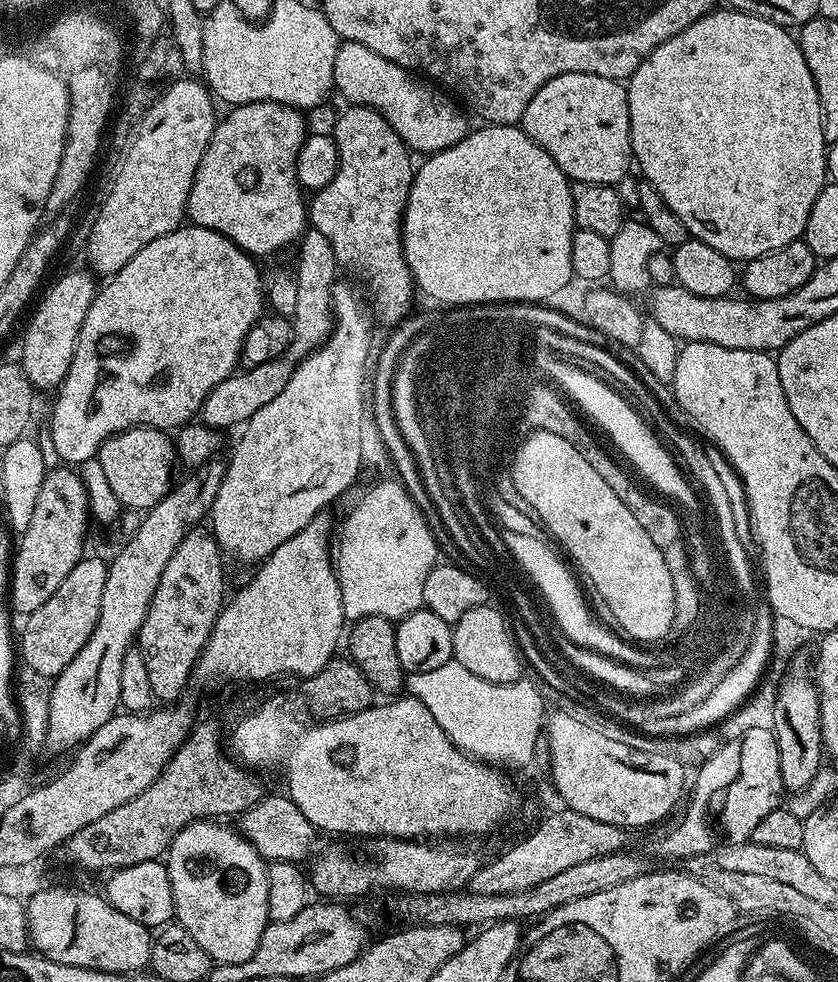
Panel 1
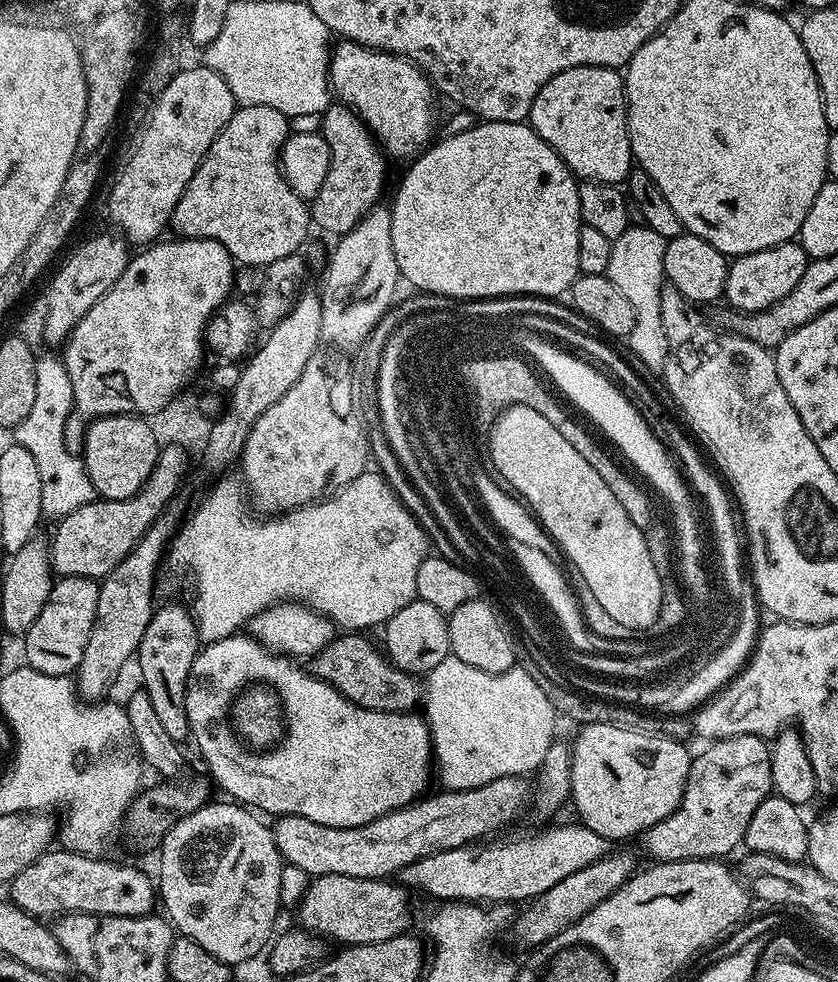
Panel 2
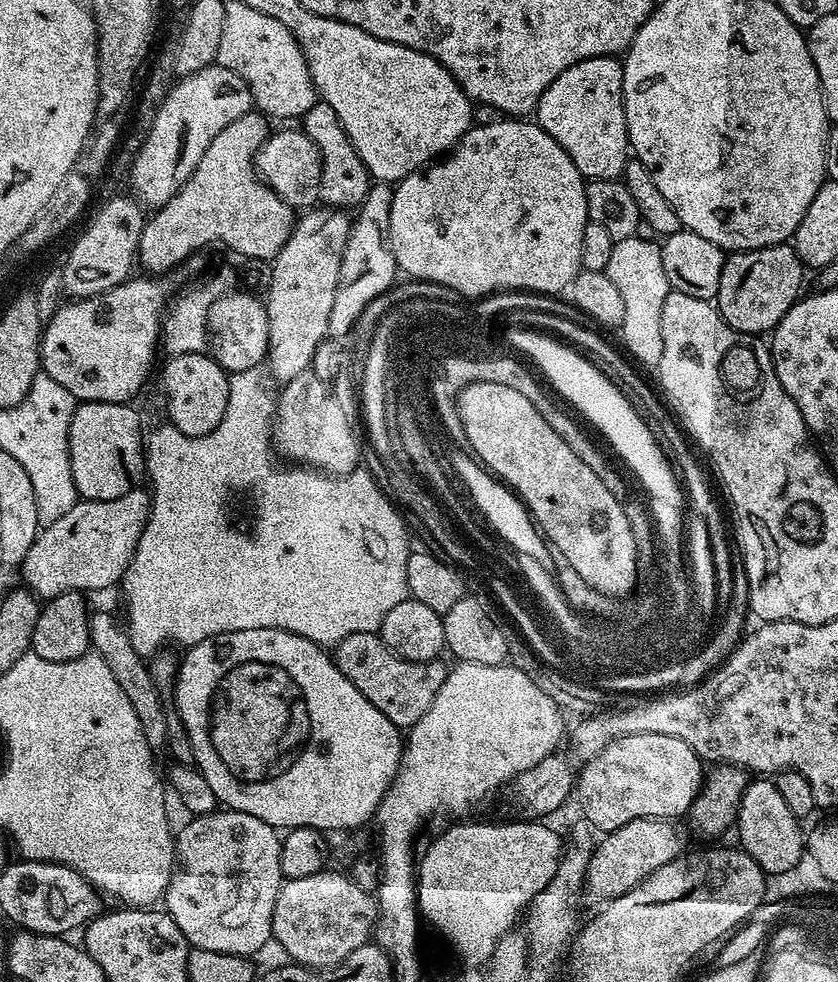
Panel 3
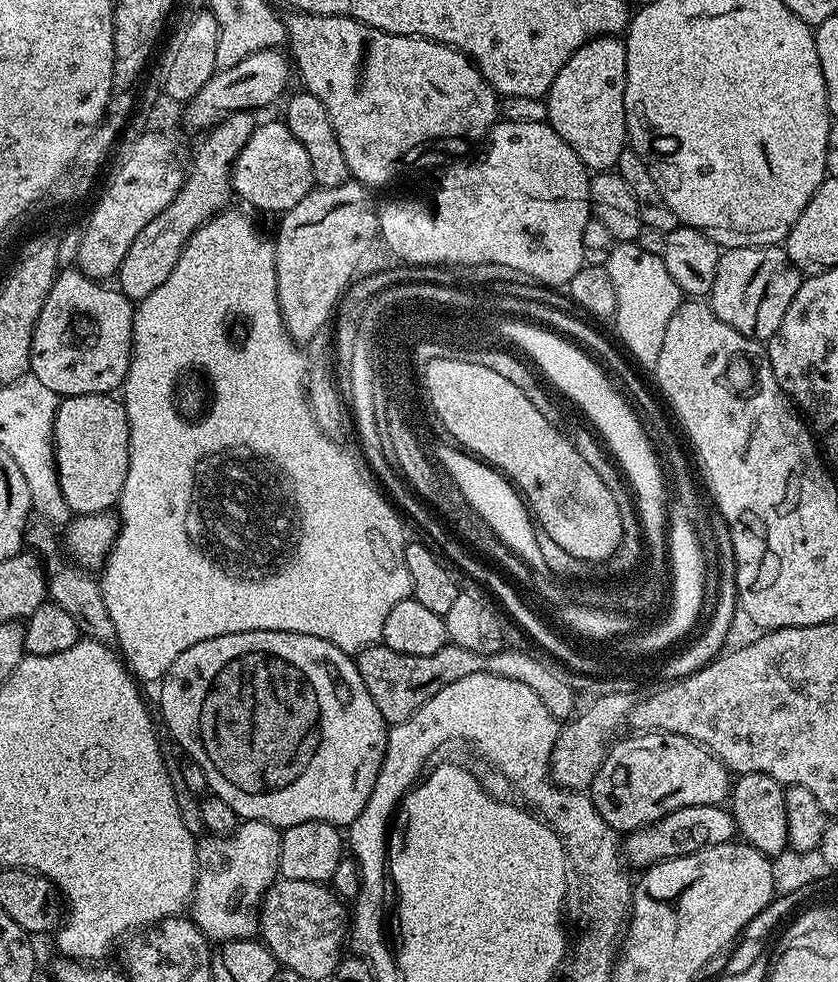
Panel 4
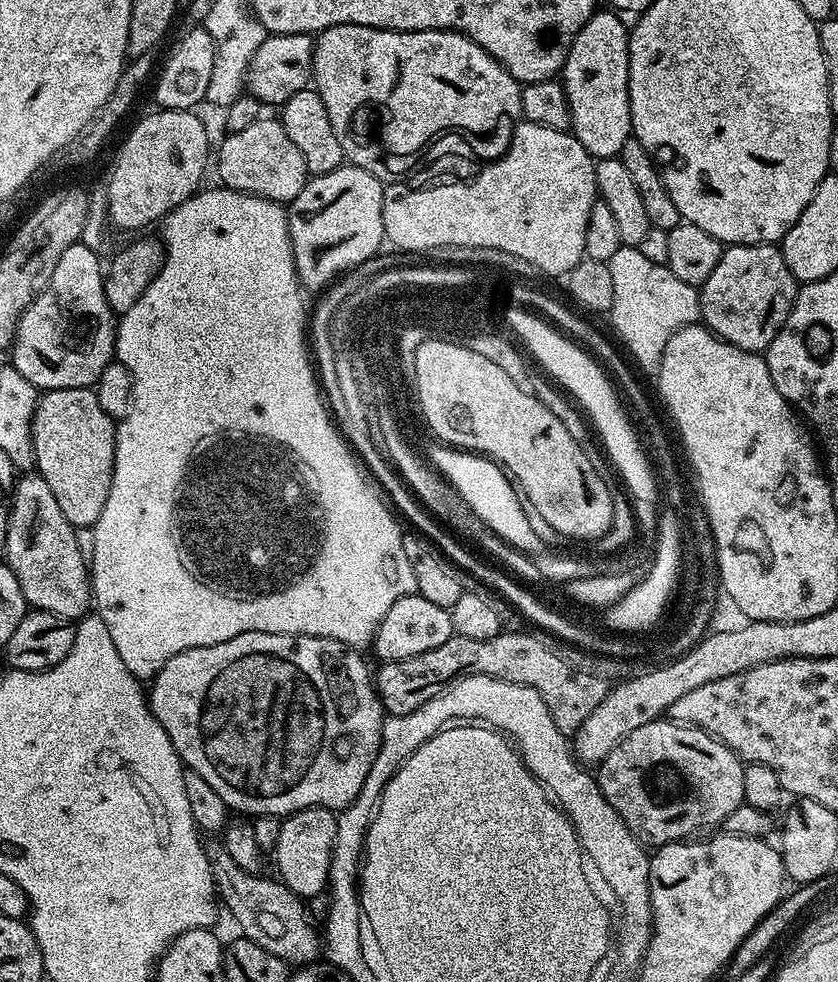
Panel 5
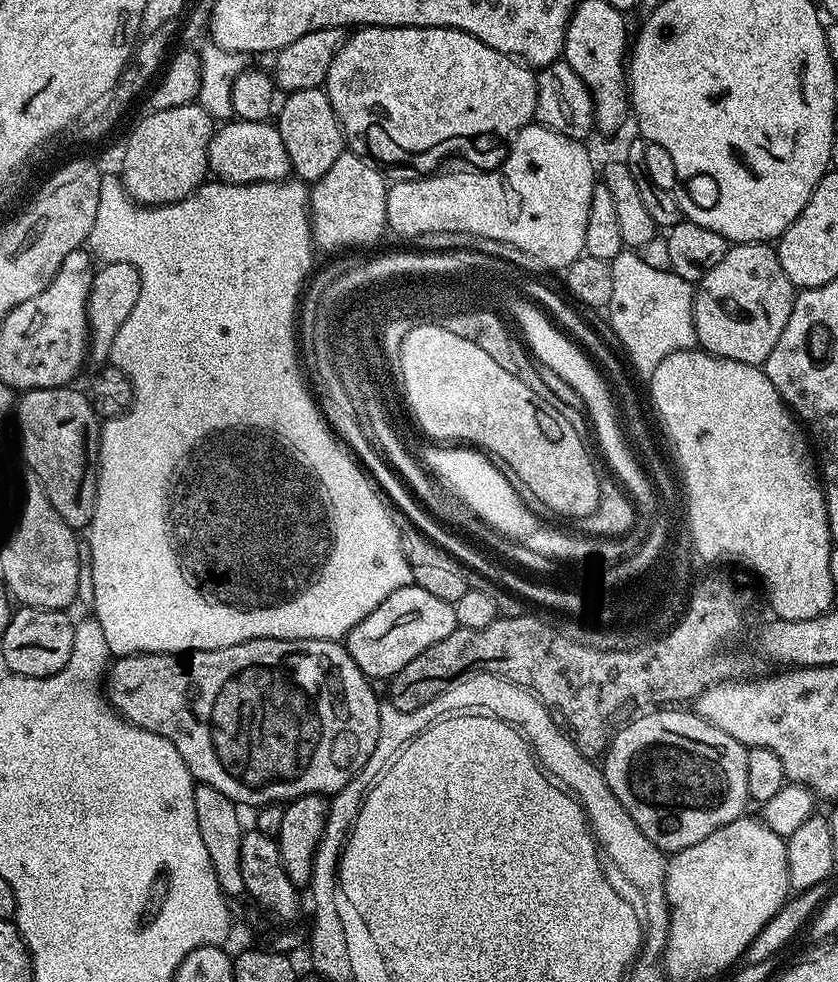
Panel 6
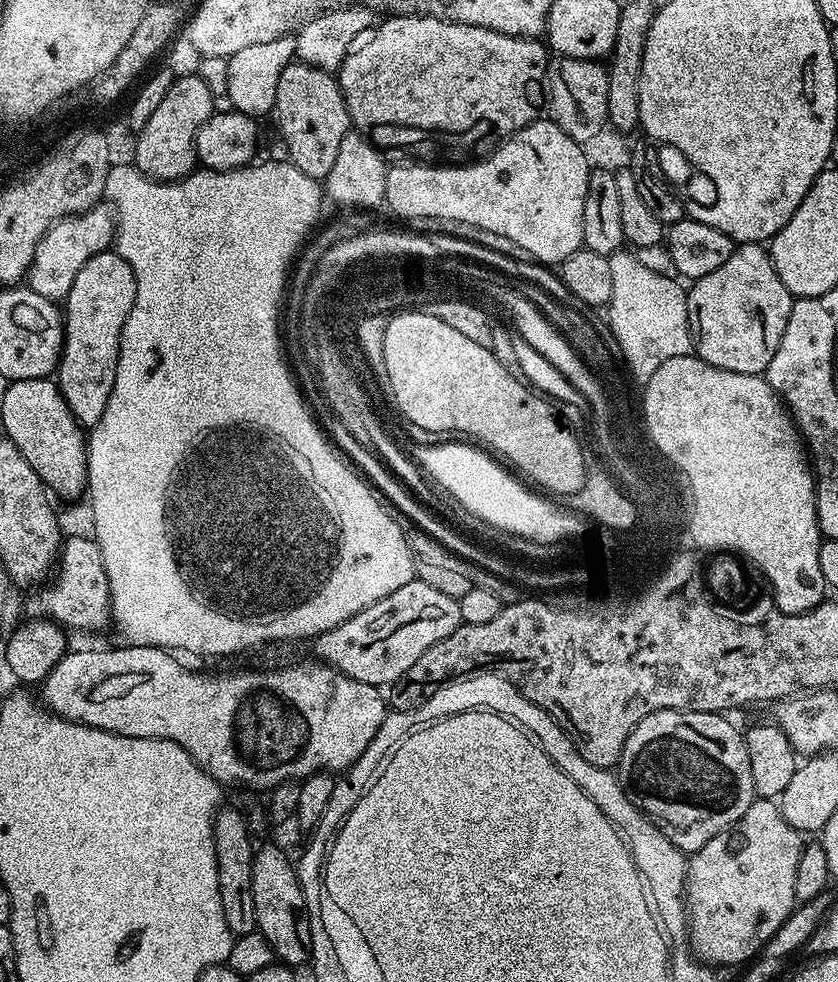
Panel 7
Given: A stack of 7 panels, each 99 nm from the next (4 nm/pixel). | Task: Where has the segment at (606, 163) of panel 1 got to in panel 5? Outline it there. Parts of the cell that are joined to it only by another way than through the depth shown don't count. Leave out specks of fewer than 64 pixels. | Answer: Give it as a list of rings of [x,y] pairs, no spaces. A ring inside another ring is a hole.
[[[597,10],[595,14],[578,30],[574,42],[568,51],[568,57],[562,69],[562,85],[568,98],[571,116],[570,131],[586,146],[593,158],[616,158],[622,150],[622,142],[632,136],[632,115],[628,97],[628,34],[629,25],[623,24],[621,17],[612,10]]]

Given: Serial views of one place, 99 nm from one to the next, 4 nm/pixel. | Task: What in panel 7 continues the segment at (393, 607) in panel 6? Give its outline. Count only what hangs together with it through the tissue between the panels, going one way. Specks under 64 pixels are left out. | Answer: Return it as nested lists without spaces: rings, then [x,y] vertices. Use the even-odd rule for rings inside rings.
[[[413,578],[402,590],[394,590],[394,594],[374,602],[366,610],[354,614],[354,618],[346,618],[346,622],[321,632],[314,644],[320,655],[317,657],[331,668],[337,668],[358,682],[391,686],[434,646],[434,642],[442,642],[454,634],[461,623],[459,600]]]

